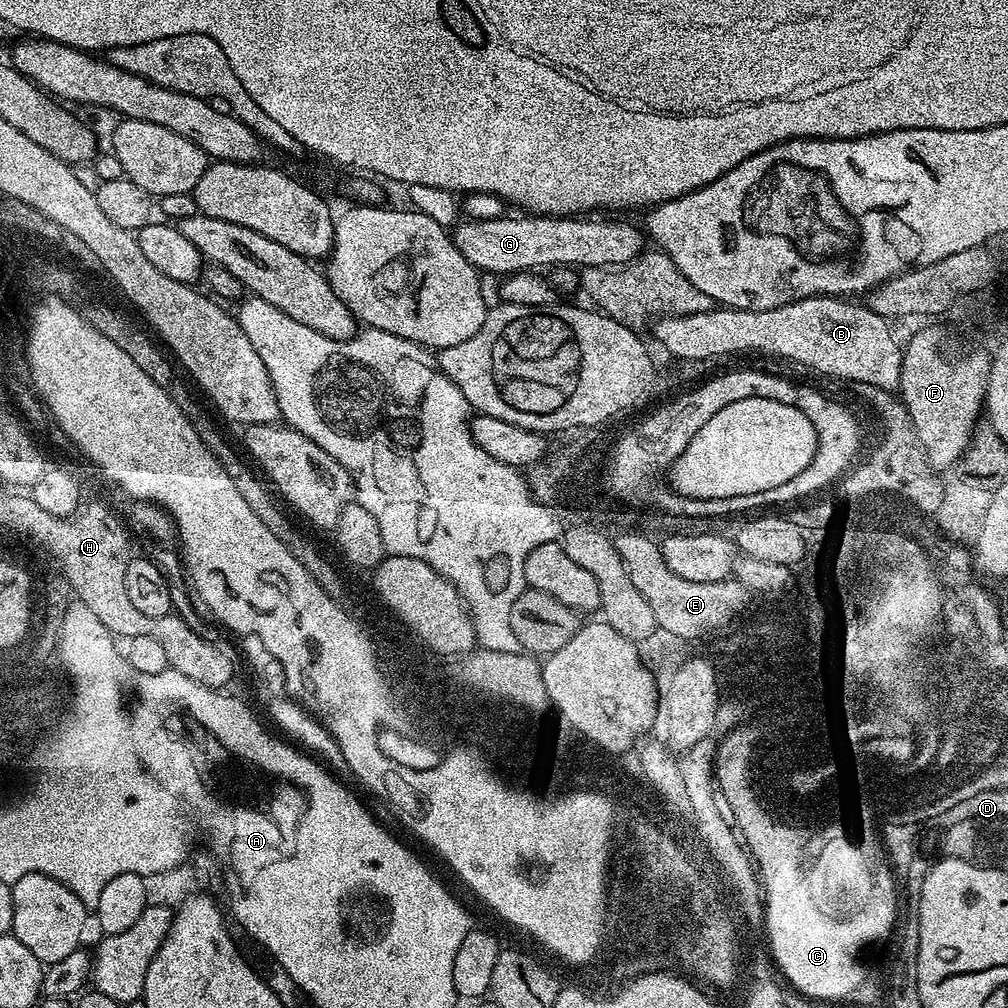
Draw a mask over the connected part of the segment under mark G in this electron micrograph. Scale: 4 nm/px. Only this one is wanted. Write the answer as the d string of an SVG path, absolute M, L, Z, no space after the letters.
M505 214L489 220L461 219L461 224L451 229L454 246L462 258L470 262L481 273L531 272L554 268L616 268L619 264L629 264L635 256L646 248L646 236L639 227L623 224L620 220L592 220L596 218L577 218L575 216L542 216L539 214Z

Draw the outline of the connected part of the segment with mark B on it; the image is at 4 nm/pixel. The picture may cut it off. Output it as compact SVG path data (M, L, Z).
M805 296L792 300L788 304L778 306L774 310L742 310L741 308L725 308L723 306L713 306L708 312L695 312L689 316L666 316L655 321L656 324L656 340L669 352L672 358L676 360L686 359L713 359L718 356L732 356L735 352L748 352L753 348L756 352L769 352L772 356L781 356L784 360L793 360L796 364L805 364L808 368L813 368L816 372L829 372L832 376L841 376L844 380L857 380L857 385L873 384L876 387L889 390L899 389L900 386L900 364L902 348L896 345L896 340L892 337L892 332L888 329L889 321L885 317L880 316L873 308L865 306L863 303L852 304L851 299L837 298L834 296Z

